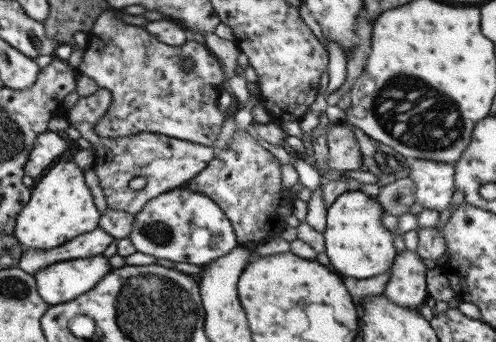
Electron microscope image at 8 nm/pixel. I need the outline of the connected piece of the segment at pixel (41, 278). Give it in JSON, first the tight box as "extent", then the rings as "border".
{"extent":[33,254,111,306],"border":[[[99,254],[48,265],[33,277],[42,298],[52,306],[87,293],[111,270],[109,259]]]}

